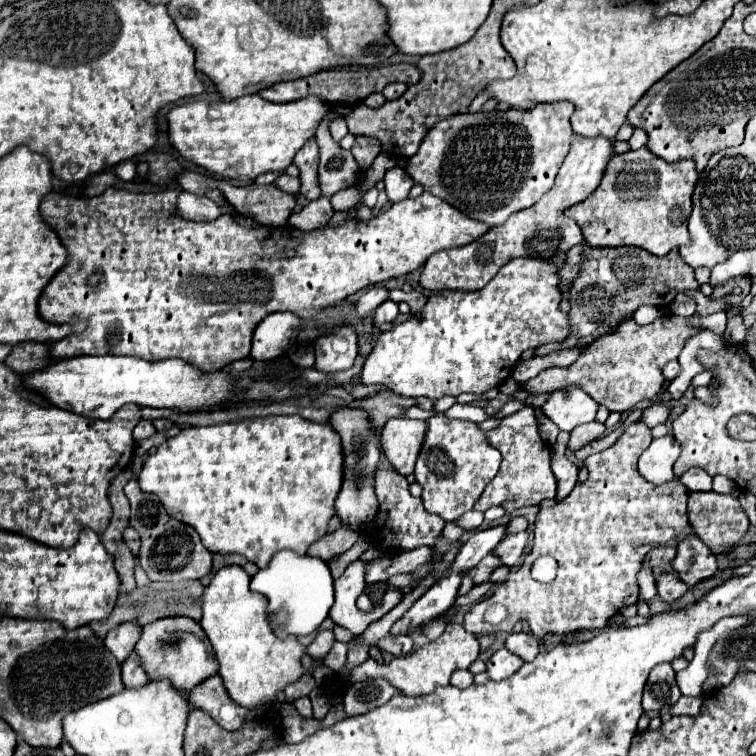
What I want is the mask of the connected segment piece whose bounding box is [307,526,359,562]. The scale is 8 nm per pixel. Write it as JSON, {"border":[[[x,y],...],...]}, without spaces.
{"border":[[[341,526],[341,528],[333,530],[333,532],[327,532],[327,534],[321,536],[317,542],[313,542],[313,544],[309,546],[307,554],[309,554],[309,556],[317,556],[317,558],[321,558],[321,560],[327,562],[329,558],[333,558],[333,556],[349,550],[357,538],[359,538],[359,534],[349,532],[349,530],[345,530],[345,528]]]}

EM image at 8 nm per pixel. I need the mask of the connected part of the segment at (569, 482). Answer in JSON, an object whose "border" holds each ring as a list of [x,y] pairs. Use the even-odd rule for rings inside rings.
{"border":[[[560,431],[551,452],[551,468],[557,478],[557,500],[569,496],[577,480],[575,474],[579,472],[579,468],[571,464],[565,455],[569,438],[570,432]]]}

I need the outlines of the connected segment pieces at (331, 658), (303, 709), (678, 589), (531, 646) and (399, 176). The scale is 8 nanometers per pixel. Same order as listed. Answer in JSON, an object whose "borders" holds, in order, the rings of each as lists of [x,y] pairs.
{"borders":[[[[335,640],[325,659],[325,665],[332,669],[332,671],[339,672],[346,662],[347,652],[348,643]]],[[[307,696],[300,697],[293,704],[301,716],[305,718],[312,717],[313,710],[312,710],[311,700],[309,697]]],[[[663,572],[657,576],[657,592],[667,604],[673,604],[687,592],[687,584],[677,574]]],[[[511,632],[505,640],[505,648],[513,654],[517,654],[519,658],[523,658],[525,662],[531,662],[537,652],[539,652],[539,640],[533,634],[525,634],[525,632]]],[[[399,166],[391,168],[385,174],[383,182],[385,182],[385,192],[387,192],[387,196],[389,196],[391,202],[405,200],[407,194],[409,194],[409,190],[411,190],[411,186],[413,186],[413,180],[409,178],[409,174],[403,168],[399,168]]]]}

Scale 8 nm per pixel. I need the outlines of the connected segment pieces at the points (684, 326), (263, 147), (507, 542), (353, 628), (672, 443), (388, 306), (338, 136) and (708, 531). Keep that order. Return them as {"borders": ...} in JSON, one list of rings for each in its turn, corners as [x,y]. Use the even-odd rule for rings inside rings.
{"borders":[[[[661,316],[647,326],[637,326],[633,320],[625,320],[615,332],[597,338],[571,366],[549,368],[541,372],[541,376],[523,382],[523,388],[531,394],[541,394],[575,384],[581,386],[599,404],[607,406],[611,412],[627,412],[639,402],[653,400],[661,392],[665,382],[661,374],[663,364],[675,360],[681,354],[685,340],[693,332],[697,330],[691,328],[681,316]]],[[[257,94],[229,102],[191,100],[169,110],[167,132],[169,142],[185,160],[225,178],[253,182],[263,172],[285,170],[293,162],[297,150],[315,134],[327,110],[329,106],[321,104],[317,96],[285,104],[261,100]]],[[[527,530],[517,532],[517,534],[507,535],[493,550],[493,552],[497,552],[497,556],[501,556],[503,564],[507,564],[507,566],[515,566],[521,562],[525,546],[527,546],[527,540],[529,540],[529,532]]],[[[355,560],[347,566],[347,570],[343,572],[341,578],[335,580],[335,604],[329,612],[329,618],[347,628],[349,632],[353,632],[355,636],[359,636],[371,622],[379,620],[381,610],[373,610],[371,614],[361,612],[355,606],[355,600],[361,596],[361,592],[365,590],[367,582],[365,582],[365,560]]],[[[671,434],[655,438],[639,458],[639,474],[651,484],[663,484],[673,480],[673,464],[679,452],[681,448]]],[[[385,300],[385,302],[377,308],[373,322],[375,322],[375,326],[379,326],[379,324],[383,324],[383,322],[393,322],[393,320],[397,318],[397,314],[399,314],[397,304],[391,302],[391,300]]],[[[341,116],[335,118],[335,120],[329,124],[329,128],[331,128],[331,136],[333,136],[335,142],[341,142],[343,136],[347,134],[347,124],[345,124],[345,120],[343,120]]],[[[689,492],[689,524],[693,532],[711,548],[713,554],[719,554],[727,544],[737,544],[749,528],[749,518],[743,512],[739,500],[731,494],[719,492]]]]}

